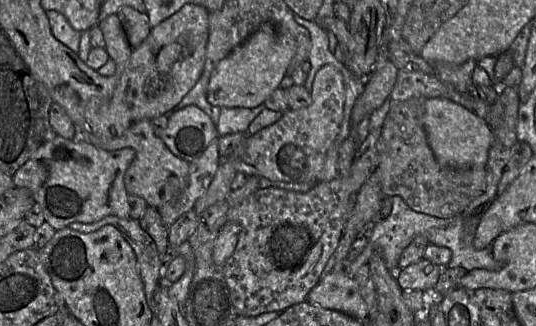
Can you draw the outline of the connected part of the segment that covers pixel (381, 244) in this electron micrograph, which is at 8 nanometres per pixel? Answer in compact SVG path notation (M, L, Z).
M392 196L390 214L370 227L367 246L355 260L345 263L345 270L349 275L356 274L362 266L369 265L371 254L377 250L381 253L387 268L396 274L403 250L416 236L423 235L429 243L451 250L452 257L445 268L462 267L467 271L473 269L497 271L501 269L502 264L494 259L492 244L481 250L475 249L473 246L473 239L479 223L480 217L464 218L458 215L451 218L438 218L419 213L411 209L400 196Z

